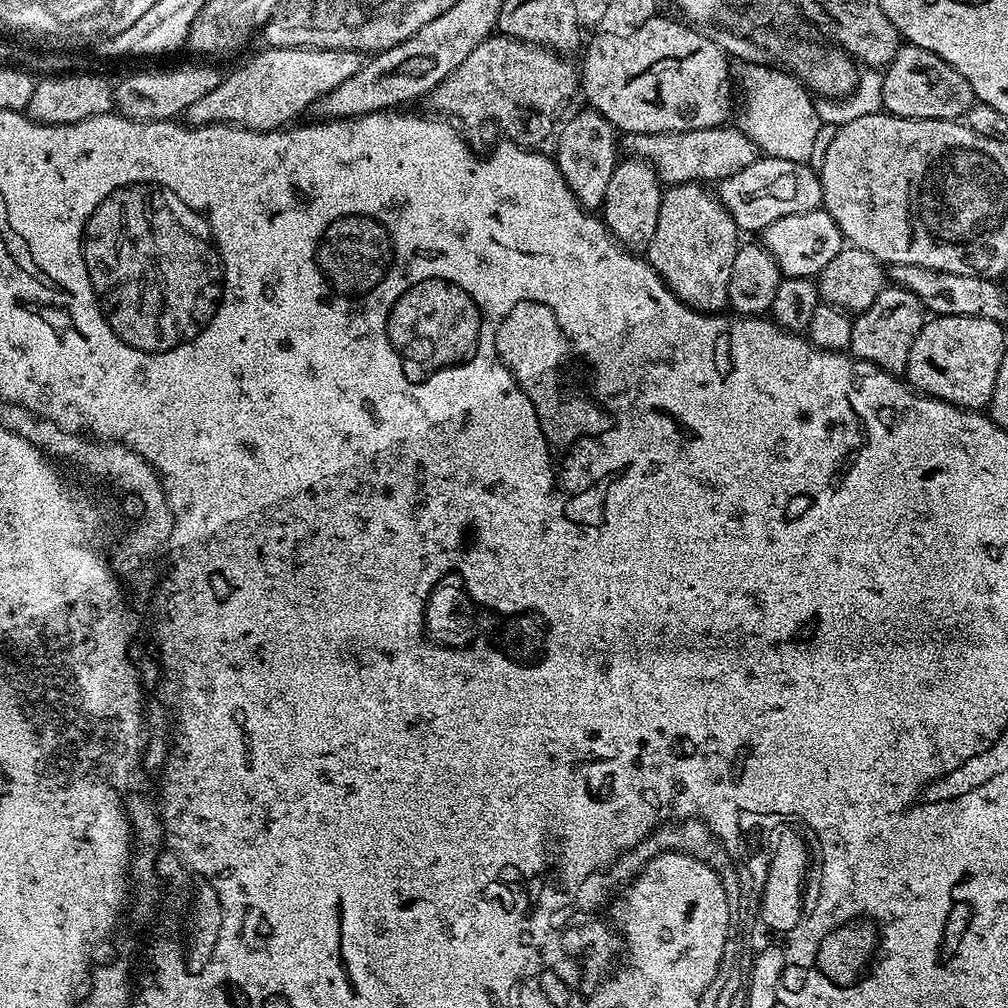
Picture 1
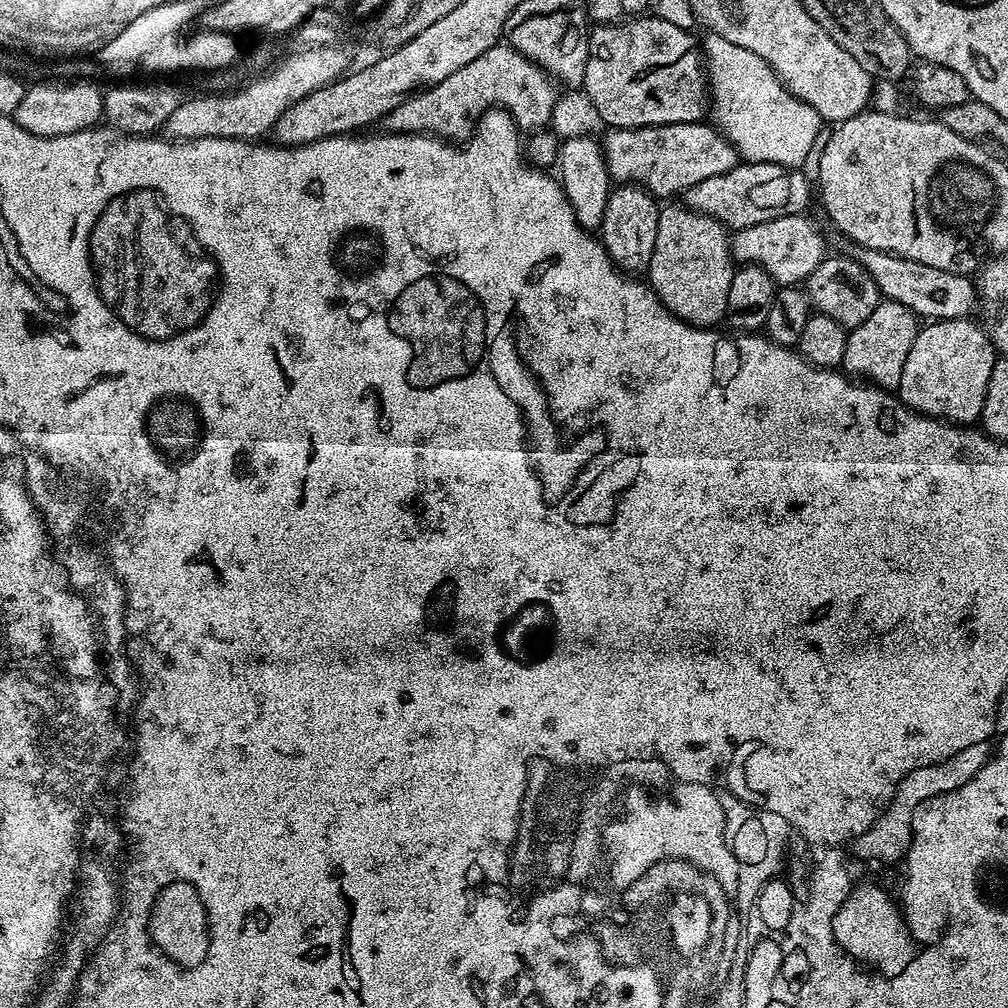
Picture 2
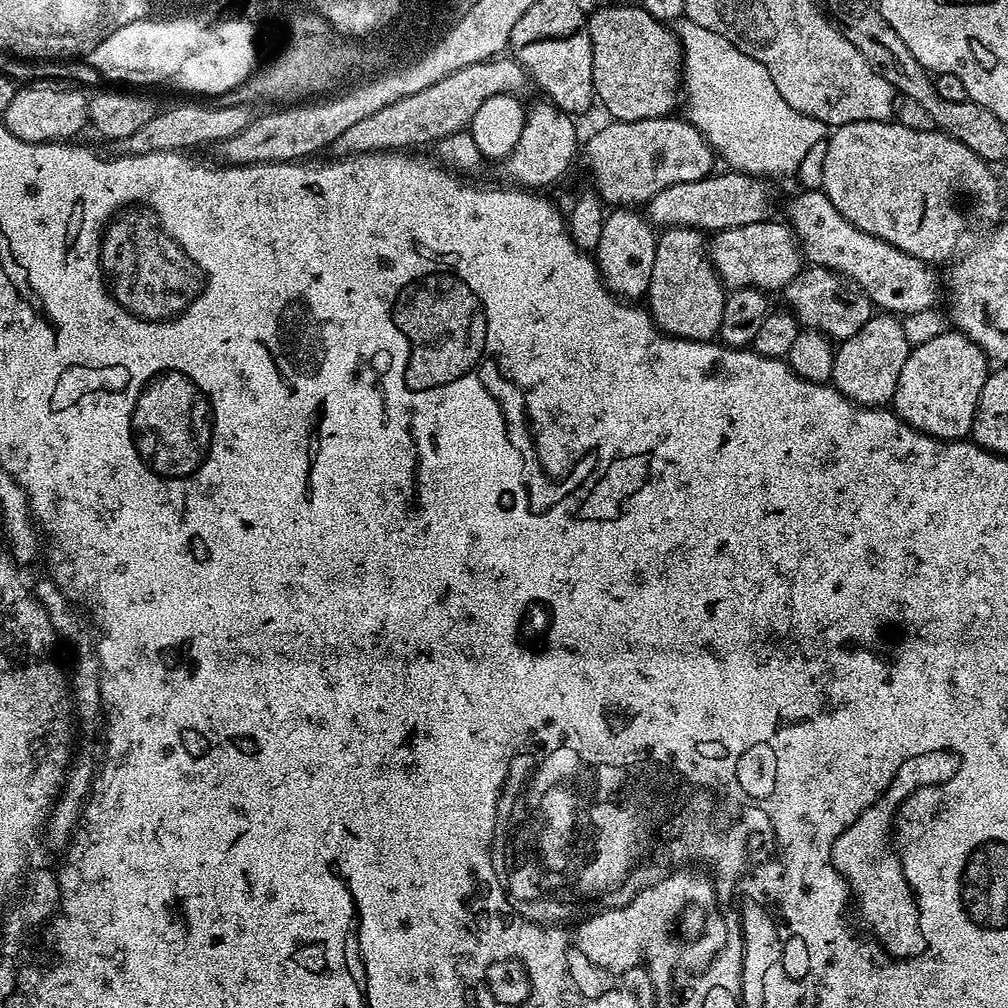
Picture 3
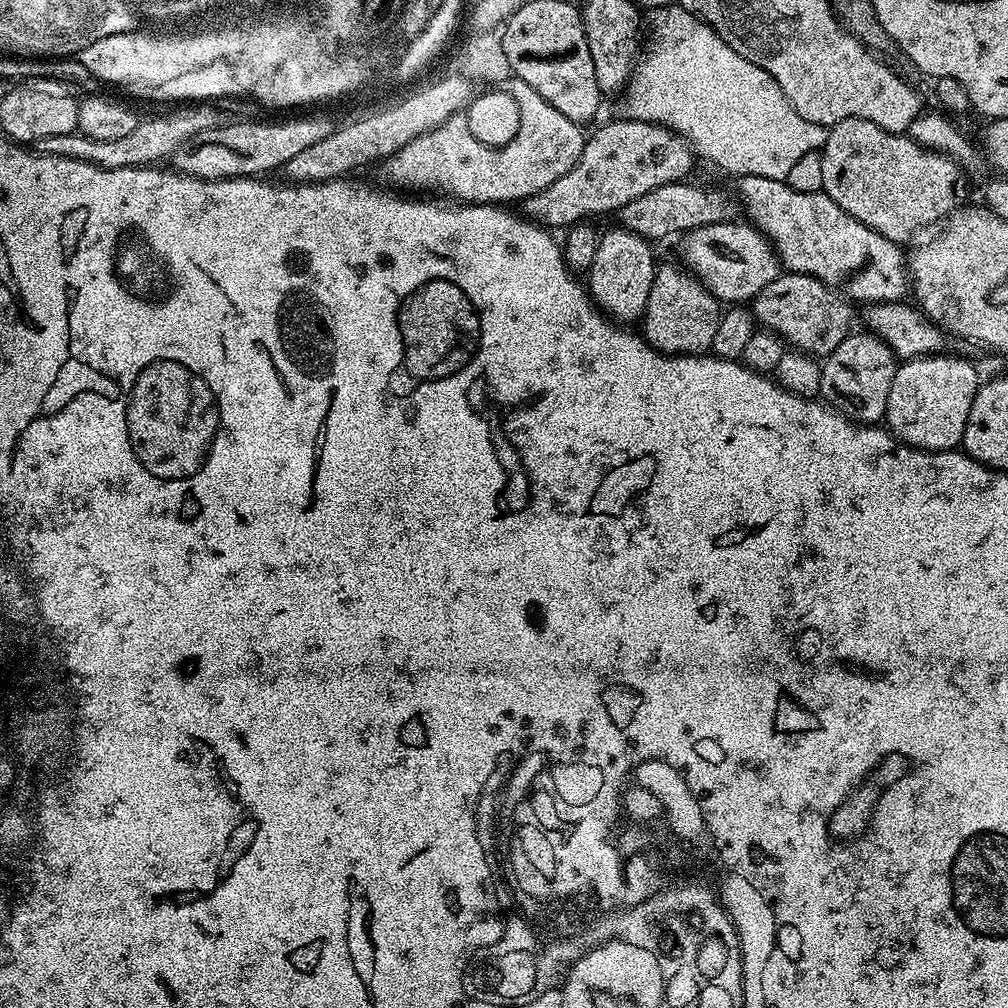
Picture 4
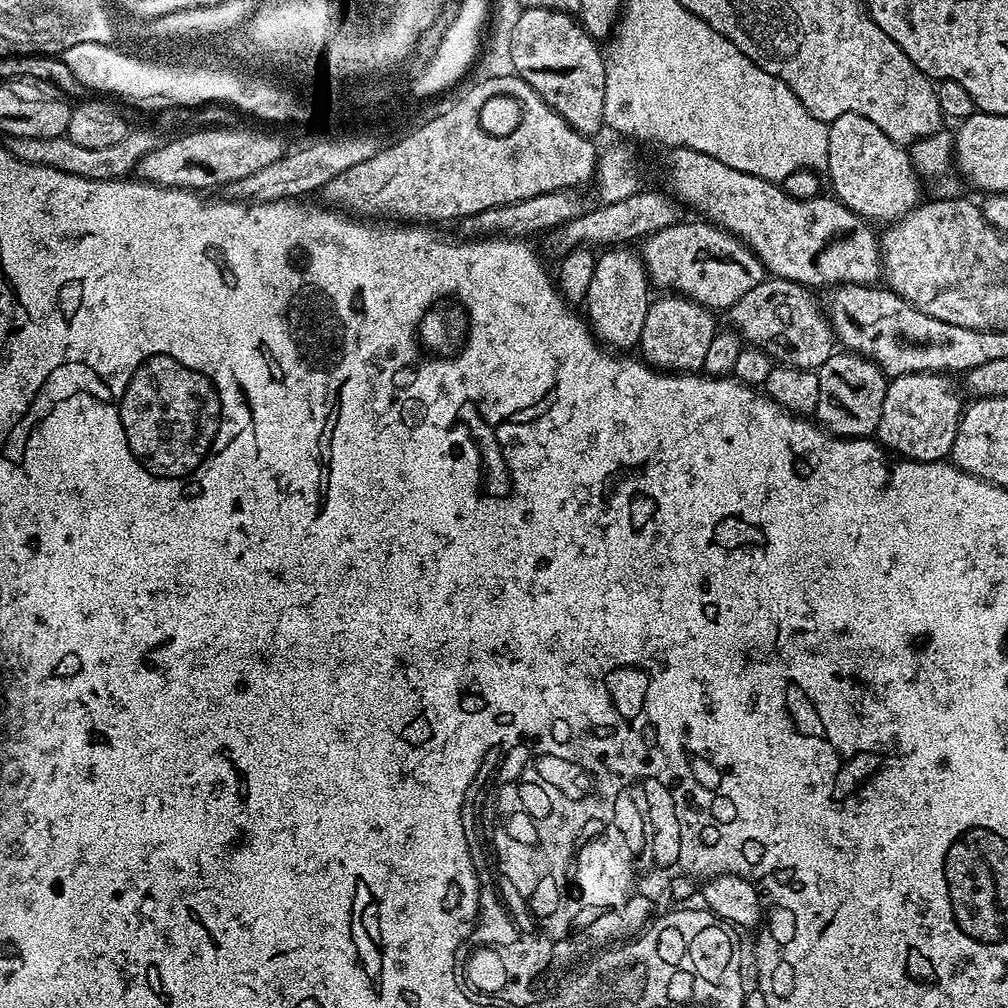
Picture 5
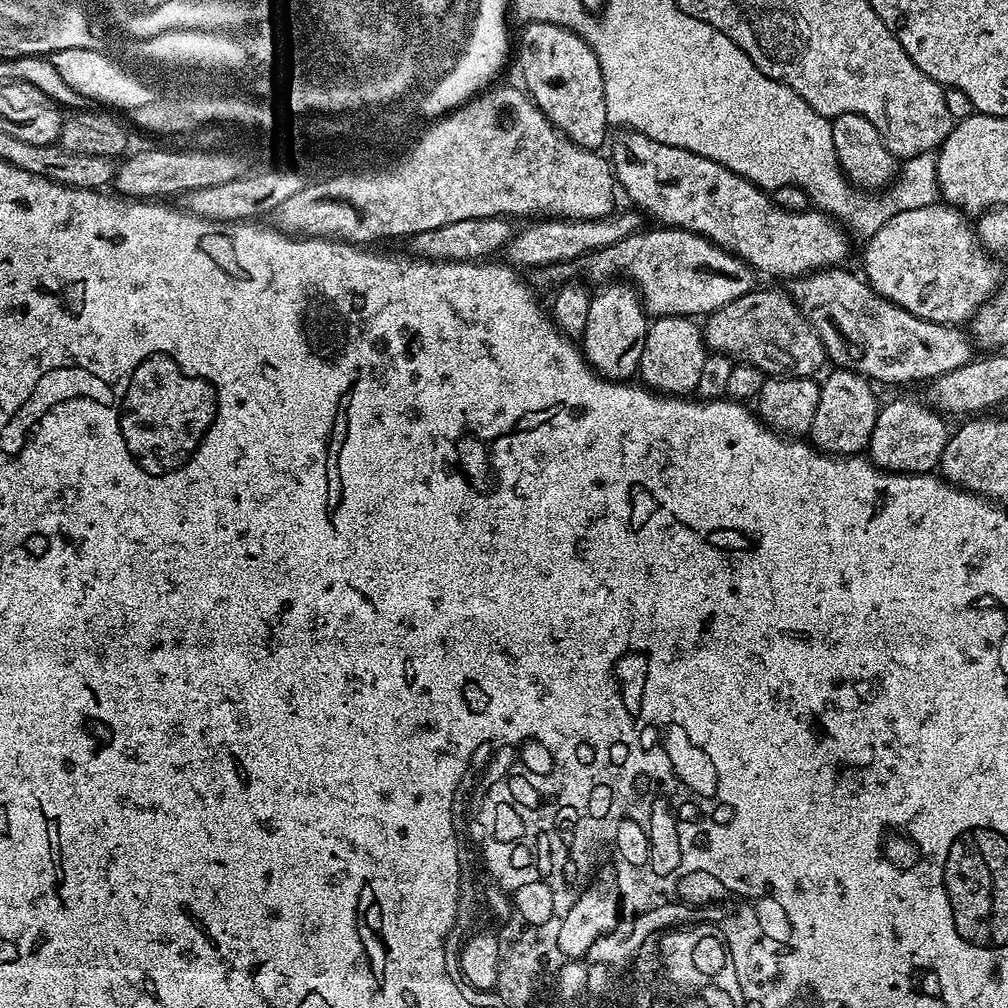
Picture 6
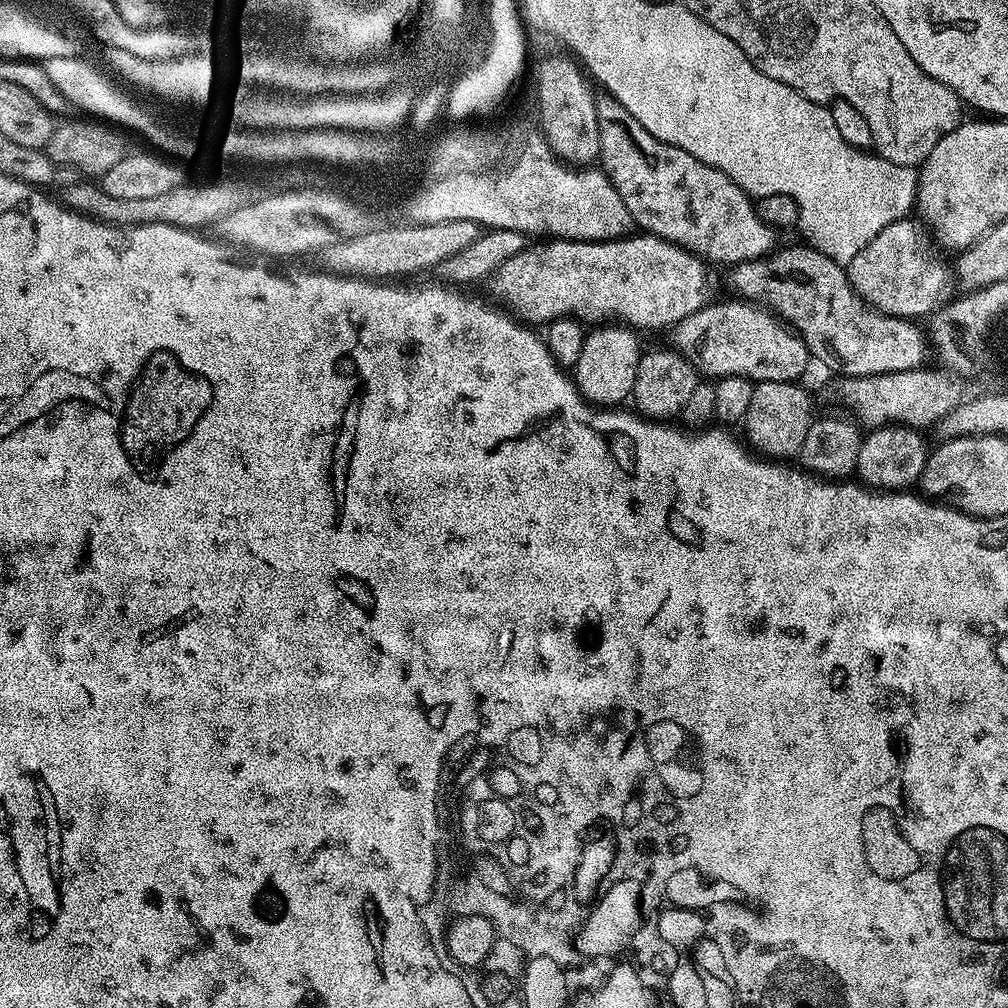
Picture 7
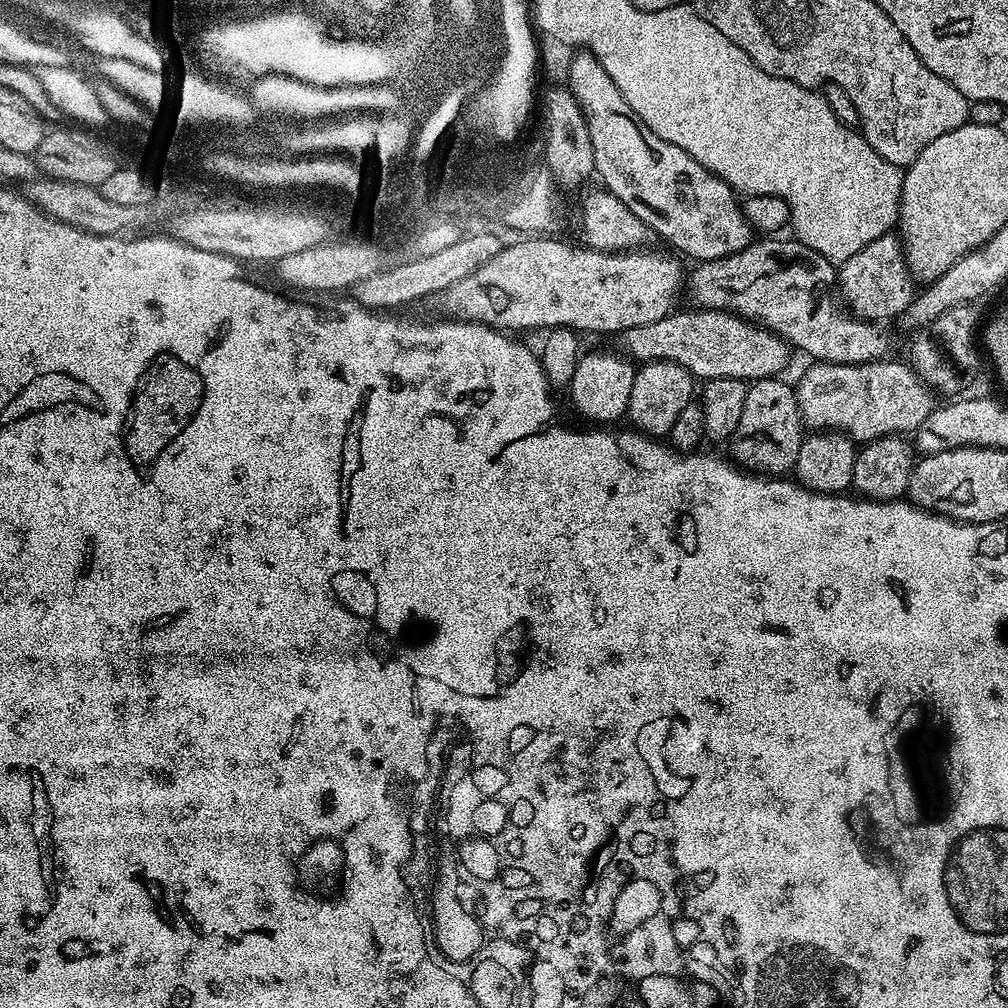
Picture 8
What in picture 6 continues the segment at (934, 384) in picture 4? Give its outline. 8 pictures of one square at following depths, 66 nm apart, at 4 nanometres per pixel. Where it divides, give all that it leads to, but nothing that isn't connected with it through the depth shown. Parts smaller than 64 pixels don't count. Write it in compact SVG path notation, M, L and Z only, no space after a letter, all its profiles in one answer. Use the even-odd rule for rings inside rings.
M896 396L889 404L885 403L881 407L878 418L874 422L874 434L866 449L868 459L877 468L882 468L886 472L926 473L939 469L942 450L946 450L946 442L950 435L950 427L948 428L947 422L944 421L947 419L931 403L921 400L915 400L912 396Z

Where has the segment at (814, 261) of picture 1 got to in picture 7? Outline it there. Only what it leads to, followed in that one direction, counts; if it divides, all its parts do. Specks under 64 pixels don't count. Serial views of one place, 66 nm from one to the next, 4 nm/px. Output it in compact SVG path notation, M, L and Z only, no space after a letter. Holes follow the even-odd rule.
M636 235L603 242L554 238L548 245L540 244L537 248L525 246L522 251L496 265L495 272L490 276L492 288L502 299L512 303L511 311L521 321L533 325L572 317L581 322L623 322L636 330L667 329L709 303L708 272L701 257L678 244L663 240L661 236Z

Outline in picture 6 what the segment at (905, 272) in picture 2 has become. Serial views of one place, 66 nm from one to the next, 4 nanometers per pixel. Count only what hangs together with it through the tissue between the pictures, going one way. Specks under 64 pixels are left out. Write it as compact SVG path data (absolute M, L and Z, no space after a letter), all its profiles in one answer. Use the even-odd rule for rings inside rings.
M620 130L620 132L611 137L610 148L612 144L612 152L610 151L610 163L612 171L616 177L616 183L624 192L633 200L635 207L639 209L645 217L653 216L655 223L660 226L667 226L669 228L681 228L682 230L690 230L697 232L699 236L704 236L710 242L714 242L719 248L725 248L728 252L734 253L738 258L746 261L750 267L757 273L765 272L768 276L788 276L787 278L795 278L803 276L809 272L814 272L822 268L831 268L833 266L840 266L845 263L844 259L848 256L848 239L849 233L832 217L827 216L825 212L819 210L809 210L807 212L787 212L782 210L772 201L771 195L765 189L752 184L746 178L742 178L738 174L734 174L734 170L730 170L726 166L722 166L718 162L714 162L710 158L702 158L698 154L694 154L685 148L678 146L666 146L662 142L654 142L654 138L646 138L646 134L641 132L633 132L631 130Z

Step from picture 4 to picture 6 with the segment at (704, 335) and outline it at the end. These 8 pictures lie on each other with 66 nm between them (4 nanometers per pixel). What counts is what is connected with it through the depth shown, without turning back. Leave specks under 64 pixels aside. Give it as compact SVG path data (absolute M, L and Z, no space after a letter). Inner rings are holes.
M658 316L649 323L646 346L642 346L639 383L666 396L687 397L695 393L702 366L710 355L701 325L686 316Z

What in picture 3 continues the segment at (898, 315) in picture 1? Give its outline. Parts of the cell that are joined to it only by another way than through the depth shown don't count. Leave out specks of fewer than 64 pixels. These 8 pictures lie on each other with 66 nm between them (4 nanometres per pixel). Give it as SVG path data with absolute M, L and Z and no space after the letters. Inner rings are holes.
M874 314L858 334L839 341L834 352L831 385L847 400L862 408L882 408L891 405L894 390L898 390L898 374L910 351L908 336L901 321L892 314Z

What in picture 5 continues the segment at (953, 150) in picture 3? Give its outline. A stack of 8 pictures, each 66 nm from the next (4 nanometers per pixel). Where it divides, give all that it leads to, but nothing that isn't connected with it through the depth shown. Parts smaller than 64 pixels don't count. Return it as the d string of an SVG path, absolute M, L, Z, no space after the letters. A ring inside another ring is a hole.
M853 112L842 114L828 124L827 172L828 180L832 183L831 195L856 215L864 217L869 222L898 221L922 200L920 196L922 181L916 174L915 166L912 165L909 149L905 145L895 144L889 136L882 134L882 130L878 130L878 126L874 126L874 122L870 122L870 118L862 118L862 114Z

